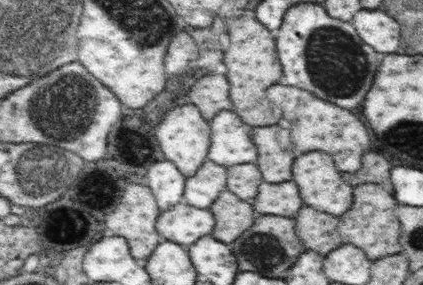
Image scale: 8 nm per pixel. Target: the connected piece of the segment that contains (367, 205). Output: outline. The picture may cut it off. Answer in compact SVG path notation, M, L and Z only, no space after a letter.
M361 184L355 188L355 192L357 194L353 198L351 208L346 214L340 216L339 220L338 231L341 233L343 242L361 248L372 261L401 253L403 247L399 242L400 221L394 213L399 202L393 193L387 192L377 184Z

